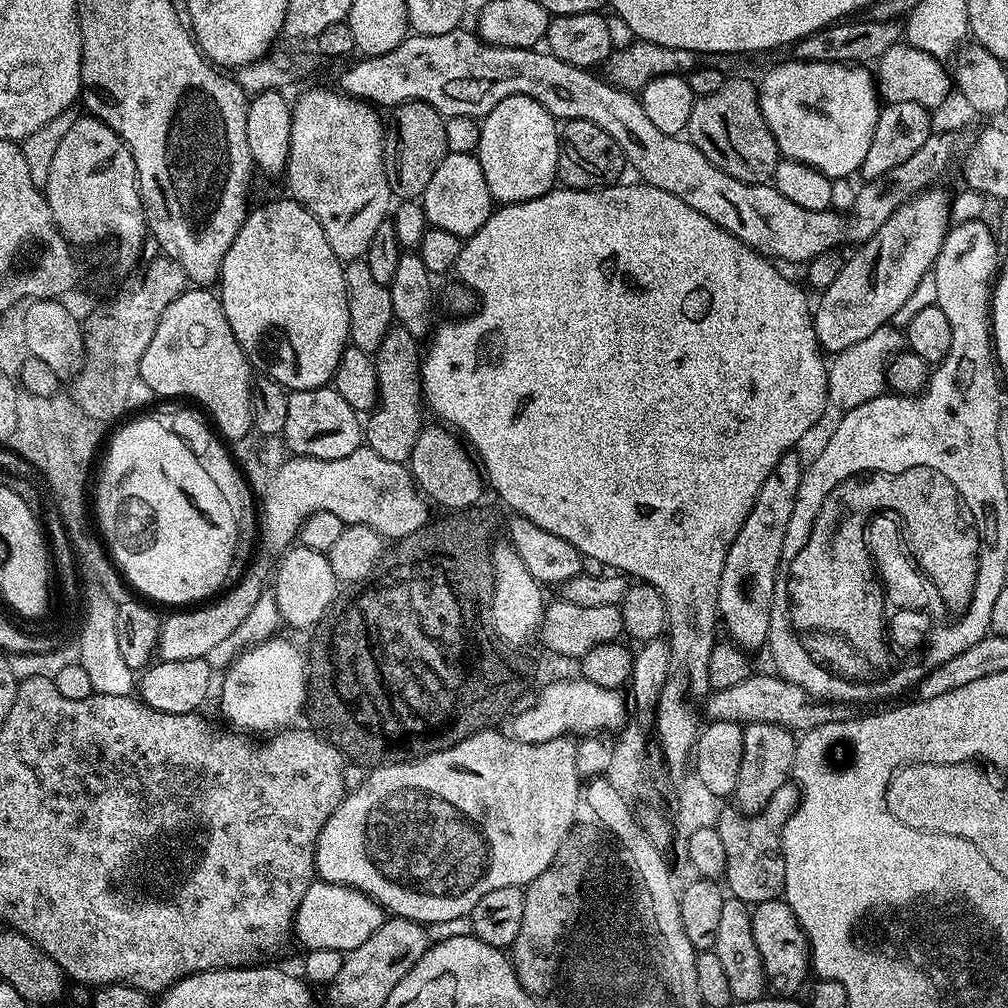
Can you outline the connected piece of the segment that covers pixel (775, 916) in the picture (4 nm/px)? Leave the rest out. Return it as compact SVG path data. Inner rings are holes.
M782 898L762 902L751 909L754 946L762 958L764 979L769 993L780 998L792 998L796 991L805 987L810 976L810 953L808 939L788 903ZM805 979L805 980L804 980Z

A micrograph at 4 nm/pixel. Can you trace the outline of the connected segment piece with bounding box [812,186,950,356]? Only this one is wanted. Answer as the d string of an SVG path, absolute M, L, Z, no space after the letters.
M933 186L912 197L903 207L882 224L868 241L861 243L855 250L856 256L845 259L842 270L830 284L821 291L818 304L814 306L812 325L815 337L818 338L821 351L829 355L836 355L847 347L854 346L856 342L873 334L874 330L884 325L891 325L894 314L899 307L910 298L918 286L918 282L929 275L932 267L936 265L938 250L942 250L942 242L946 238L950 227L950 196L944 193L940 186Z

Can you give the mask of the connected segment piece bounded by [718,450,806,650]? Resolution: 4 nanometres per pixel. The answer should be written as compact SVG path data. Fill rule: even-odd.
M796 450L778 458L778 466L774 466L766 482L762 482L762 490L758 490L758 498L746 522L742 522L738 538L734 538L726 554L718 590L718 616L728 624L732 643L739 644L745 650L763 649L767 645L772 595L780 569L782 546L786 542L786 526L790 526L790 514L794 514L794 502L798 498L805 471Z

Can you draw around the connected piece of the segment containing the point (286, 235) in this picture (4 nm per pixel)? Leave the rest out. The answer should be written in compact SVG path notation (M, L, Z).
M291 198L284 200L272 200L269 204L264 204L261 208L253 207L244 220L244 225L238 230L234 242L230 242L230 250L226 250L226 258L220 267L218 277L218 295L226 318L230 322L230 330L234 330L234 338L242 346L249 364L257 373L274 378L286 389L293 392L302 390L314 390L325 387L336 373L338 362L342 358L346 345L349 343L348 331L350 330L350 310L348 309L348 299L346 298L346 278L344 277L344 264L330 250L330 242L326 242L326 234L322 234L322 226L312 213L305 210L301 204Z

